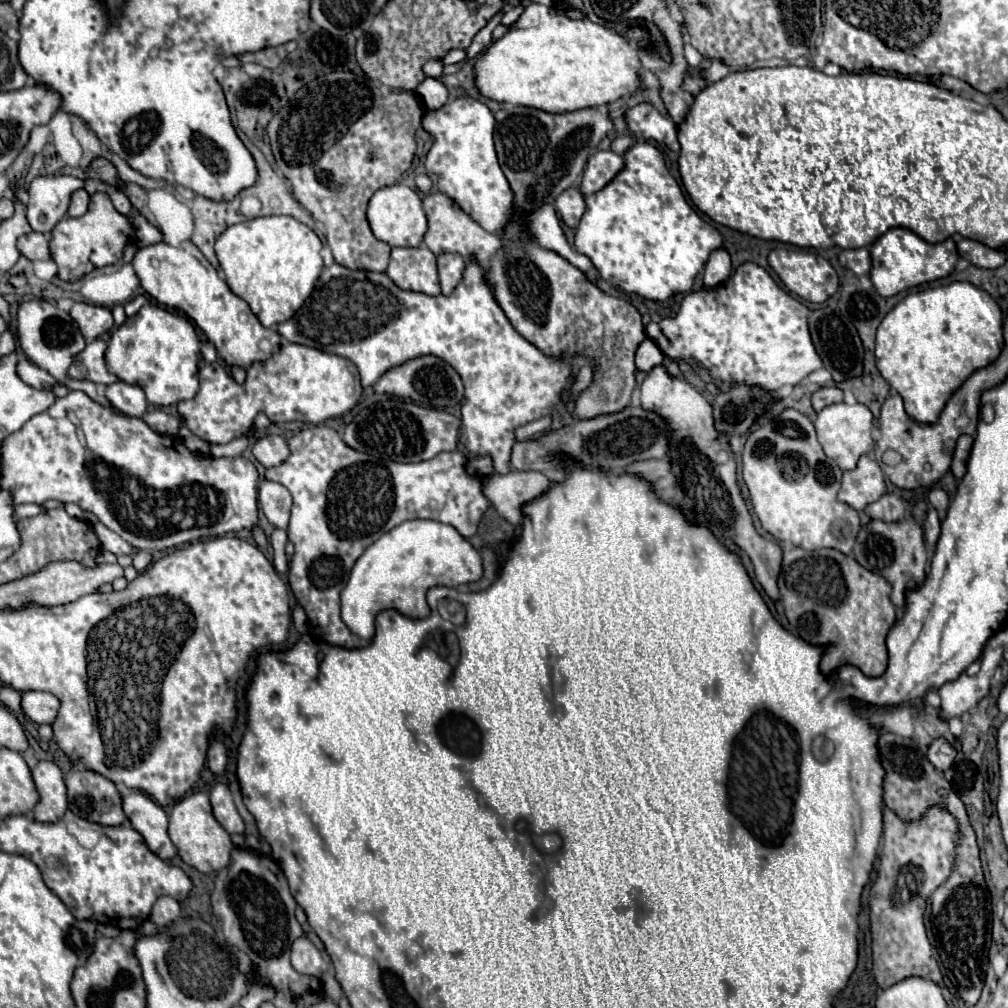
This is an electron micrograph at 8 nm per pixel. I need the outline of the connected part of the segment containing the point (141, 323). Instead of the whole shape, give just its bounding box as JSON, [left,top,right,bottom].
[106,304,200,406]

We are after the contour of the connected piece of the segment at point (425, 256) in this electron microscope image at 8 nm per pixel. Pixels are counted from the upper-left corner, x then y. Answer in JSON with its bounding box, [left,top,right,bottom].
[386,246,440,296]

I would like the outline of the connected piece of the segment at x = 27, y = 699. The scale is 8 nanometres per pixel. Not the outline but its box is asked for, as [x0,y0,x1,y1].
[20,692,60,724]

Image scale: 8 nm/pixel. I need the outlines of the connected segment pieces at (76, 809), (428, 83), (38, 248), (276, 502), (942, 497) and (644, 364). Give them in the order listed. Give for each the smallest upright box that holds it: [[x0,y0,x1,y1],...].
[[66,770,126,826],[416,78,448,110],[18,232,52,260],[258,480,292,530],[928,488,948,520],[636,338,664,372]]

